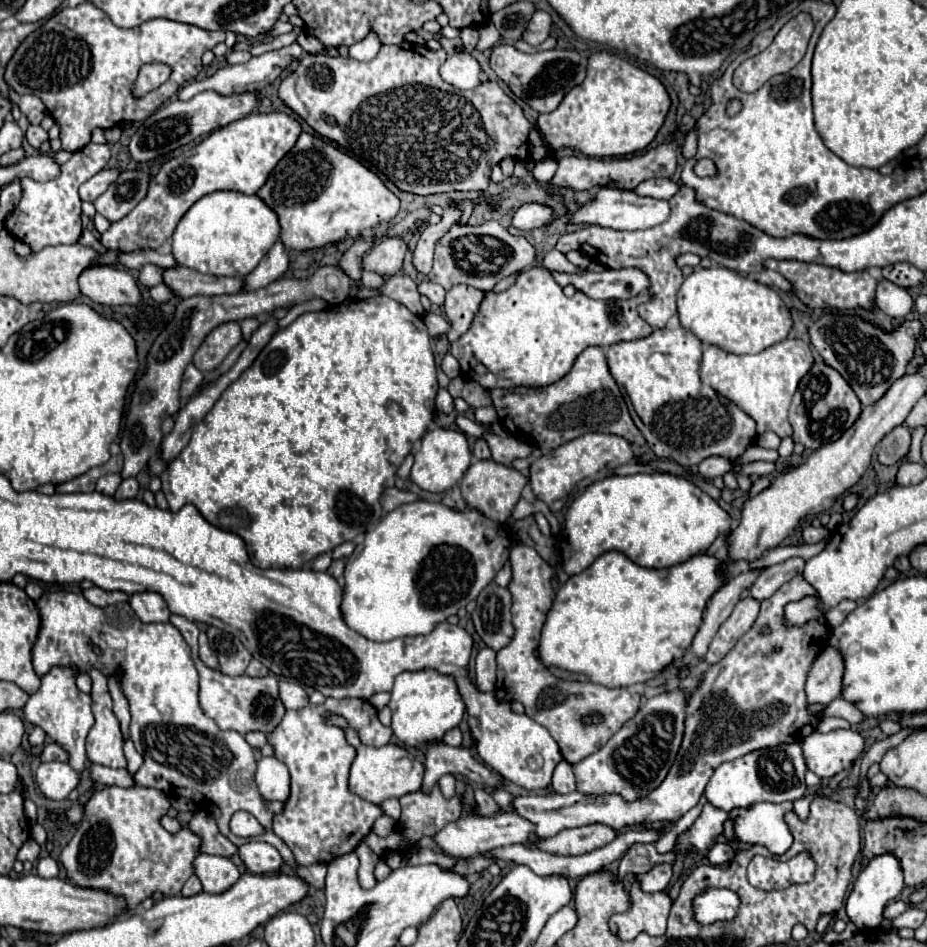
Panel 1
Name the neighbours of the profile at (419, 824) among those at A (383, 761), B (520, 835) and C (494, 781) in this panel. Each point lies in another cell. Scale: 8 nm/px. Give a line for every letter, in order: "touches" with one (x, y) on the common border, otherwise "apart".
A: touches (409, 792)
B: touches (445, 825)
C: touches (429, 791)

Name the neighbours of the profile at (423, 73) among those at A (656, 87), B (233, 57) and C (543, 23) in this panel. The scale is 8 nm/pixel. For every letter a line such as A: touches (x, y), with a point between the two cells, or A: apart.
A: touches (542, 138)
B: apart
C: apart

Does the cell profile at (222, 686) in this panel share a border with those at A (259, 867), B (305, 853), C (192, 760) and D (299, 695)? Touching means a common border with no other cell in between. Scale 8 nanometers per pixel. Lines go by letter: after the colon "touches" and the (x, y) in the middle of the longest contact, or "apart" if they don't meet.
A: apart
B: touches (279, 723)
C: touches (198, 683)
D: touches (280, 698)

